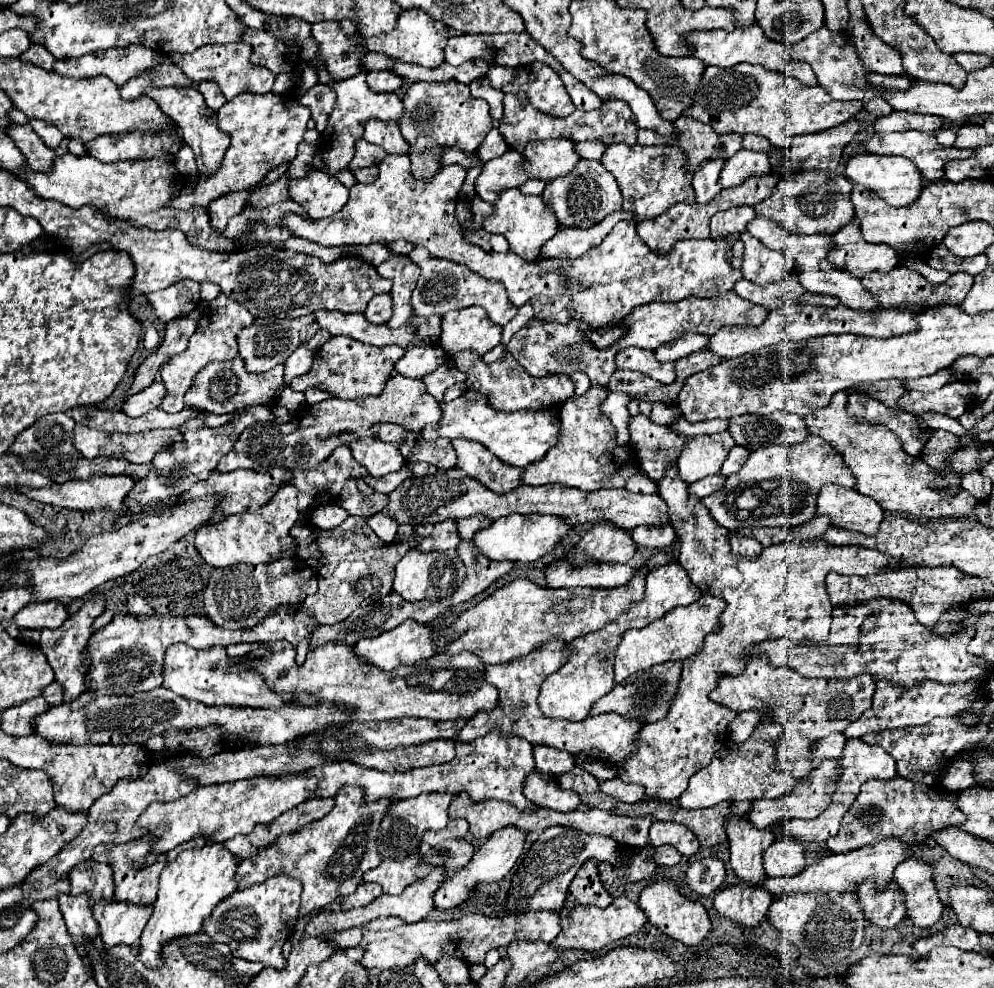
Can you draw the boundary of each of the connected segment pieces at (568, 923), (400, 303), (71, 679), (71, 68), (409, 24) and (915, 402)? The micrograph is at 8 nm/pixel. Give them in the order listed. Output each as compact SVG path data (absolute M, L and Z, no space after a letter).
M627 897L613 899L613 903L605 909L591 905L579 905L575 909L565 907L559 911L559 917L561 917L561 933L551 945L555 945L557 949L585 949L585 951L599 951L617 939L637 933L647 923L647 915Z
M391 255L377 267L377 273L385 279L393 281L391 297L393 297L393 317L387 323L389 327L401 327L413 315L411 309L411 293L419 279L419 267L407 255Z
M91 599L87 601L75 615L71 615L59 629L43 629L41 631L41 641L39 647L47 655L49 665L55 671L55 681L63 685L65 691L65 701L77 699L83 689L85 689L85 675L87 675L87 665L91 665L91 659L85 655L89 637L95 633L93 621L105 611L105 601L103 599Z
M127 45L125 49L99 49L99 53L87 53L77 59L71 57L67 61L55 61L53 71L65 77L105 75L117 87L121 87L131 77L143 73L143 69L149 69L153 63L157 63L159 57L163 55L155 49L143 45Z
M411 9L411 11L403 11L397 23L397 29L385 35L377 35L377 37L363 37L365 47L373 53L383 53L393 61L403 61L403 63L415 63L415 65L423 65L423 67L437 67L445 61L443 57L443 49L447 45L449 39L449 29L441 23L441 21L433 21L427 13L423 13L421 9Z
M957 381L937 389L935 393L907 391L901 397L899 405L909 413L937 411L949 417L961 417L975 399L975 395L977 395L977 385L973 381Z

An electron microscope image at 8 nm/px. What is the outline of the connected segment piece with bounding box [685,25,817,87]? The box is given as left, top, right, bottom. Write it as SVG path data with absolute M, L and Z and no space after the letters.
M753 25L749 29L735 29L731 33L723 31L723 29L715 29L715 31L695 31L689 33L687 37L687 45L693 47L693 57L705 61L705 65L715 65L715 67L731 67L737 63L753 63L753 65L761 65L769 71L783 71L793 75L795 79L799 79L803 85L815 87L817 85L817 77L813 73L813 69L807 63L797 63L789 57L787 49L783 43L773 43L771 39L765 37L765 33L761 31L759 25Z

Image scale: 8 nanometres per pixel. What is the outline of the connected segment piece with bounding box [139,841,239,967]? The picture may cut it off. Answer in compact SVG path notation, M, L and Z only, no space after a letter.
M207 841L201 849L181 851L179 857L171 861L161 873L155 909L141 935L139 959L149 967L159 967L163 963L159 957L163 943L179 935L199 933L203 927L203 919L211 915L215 905L237 889L235 885L237 867L239 859L235 859L235 855L231 855L231 851L227 851L227 847L217 841Z

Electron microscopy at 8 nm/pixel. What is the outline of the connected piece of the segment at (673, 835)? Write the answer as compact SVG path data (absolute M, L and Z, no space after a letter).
M653 821L649 837L651 837L651 845L669 843L685 857L691 857L699 851L699 841L697 841L695 833L691 829L687 829L685 825L679 825L679 823Z

